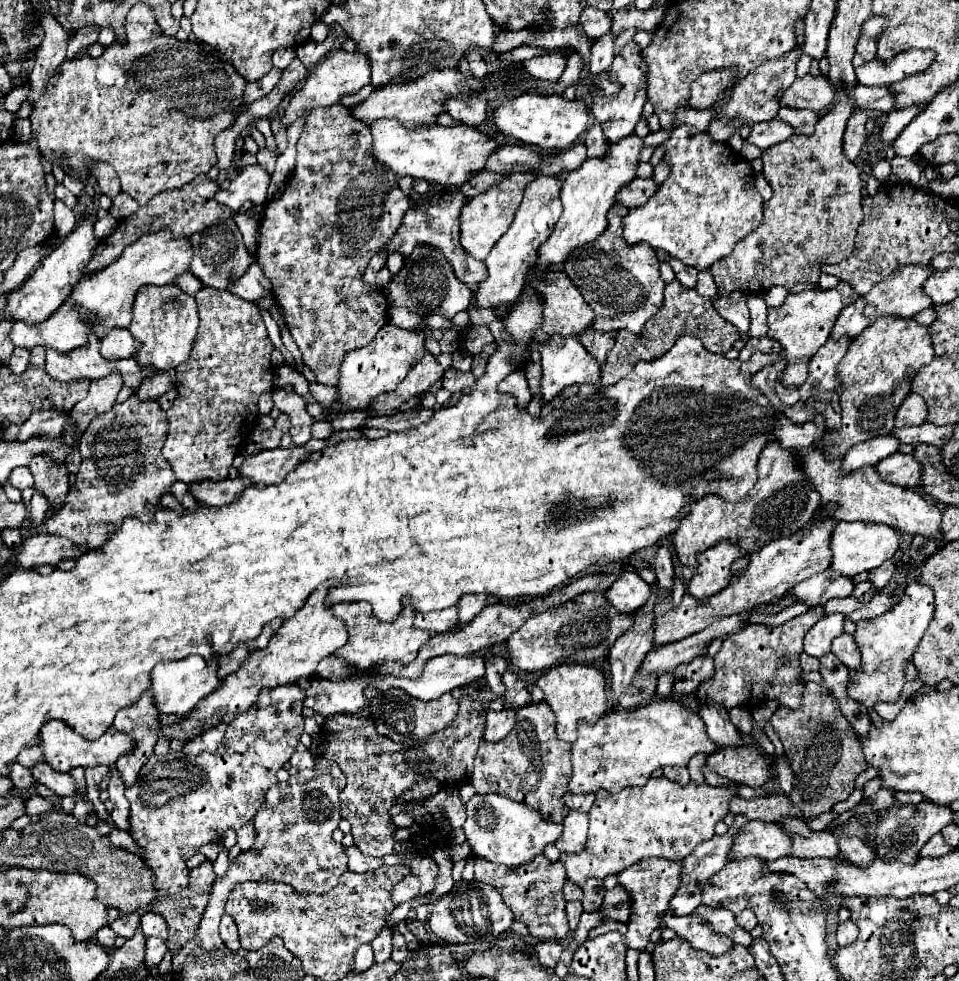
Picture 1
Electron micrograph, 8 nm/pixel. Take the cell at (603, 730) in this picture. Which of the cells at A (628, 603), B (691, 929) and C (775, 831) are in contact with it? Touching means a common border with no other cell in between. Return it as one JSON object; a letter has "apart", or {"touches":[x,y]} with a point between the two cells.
{"A":"apart","B":"apart","C":"apart"}

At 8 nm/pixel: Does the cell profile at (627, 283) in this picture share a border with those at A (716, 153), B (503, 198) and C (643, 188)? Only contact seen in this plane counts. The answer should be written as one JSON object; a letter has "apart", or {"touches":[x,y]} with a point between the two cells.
{"A":{"touches":[625,240]},"B":"apart","C":{"touches":[622,205]}}

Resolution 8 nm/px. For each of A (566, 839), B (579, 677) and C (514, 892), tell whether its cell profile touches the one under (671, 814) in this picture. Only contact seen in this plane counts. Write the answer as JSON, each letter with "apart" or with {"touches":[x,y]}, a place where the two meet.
{"A":{"touches":[585,840]},"B":"apart","C":{"touches":[563,868]}}

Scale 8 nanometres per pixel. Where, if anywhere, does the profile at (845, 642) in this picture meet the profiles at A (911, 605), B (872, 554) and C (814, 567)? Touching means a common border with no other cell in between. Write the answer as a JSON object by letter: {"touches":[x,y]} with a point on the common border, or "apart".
{"A":{"touches":[859,651]},"B":"apart","C":"apart"}

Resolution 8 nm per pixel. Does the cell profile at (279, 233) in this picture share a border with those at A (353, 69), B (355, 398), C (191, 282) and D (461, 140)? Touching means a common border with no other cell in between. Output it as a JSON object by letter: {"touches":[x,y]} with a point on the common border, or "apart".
{"A":{"touches":[325,106]},"B":{"touches":[356,349]},"C":"apart","D":{"touches":[378,161]}}

